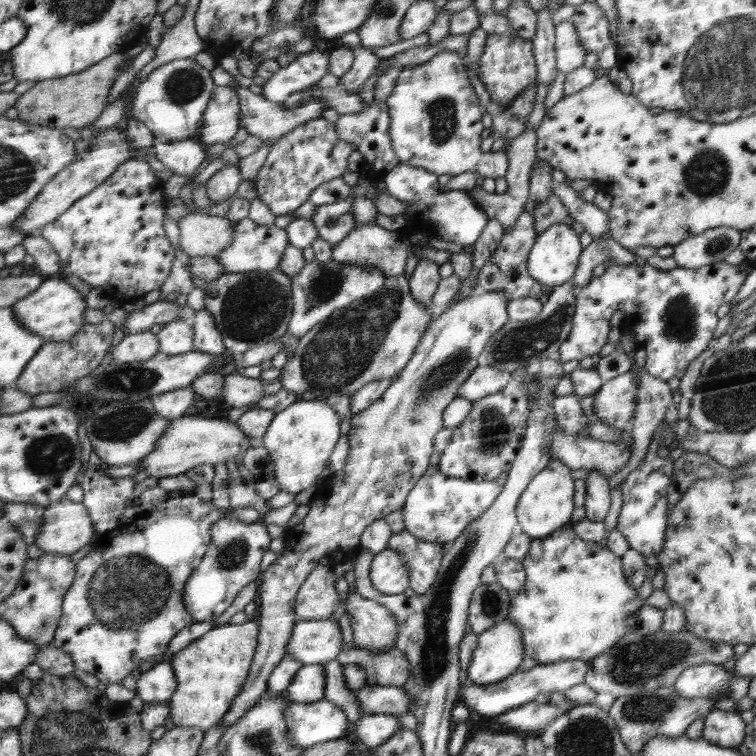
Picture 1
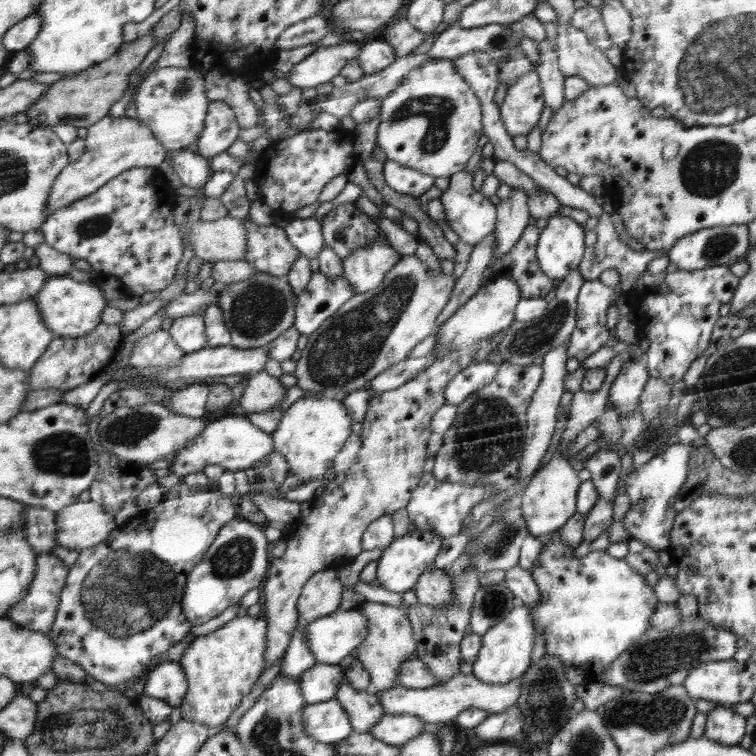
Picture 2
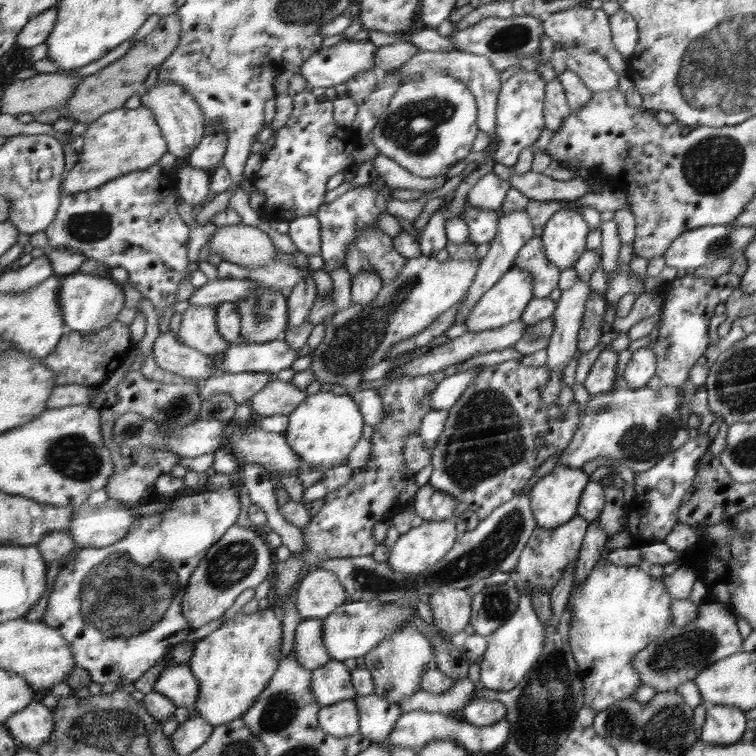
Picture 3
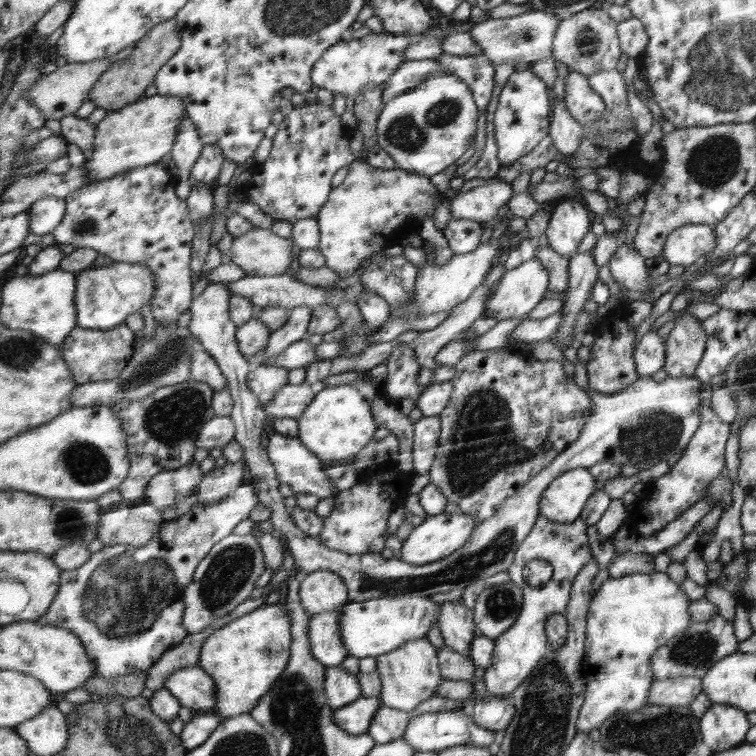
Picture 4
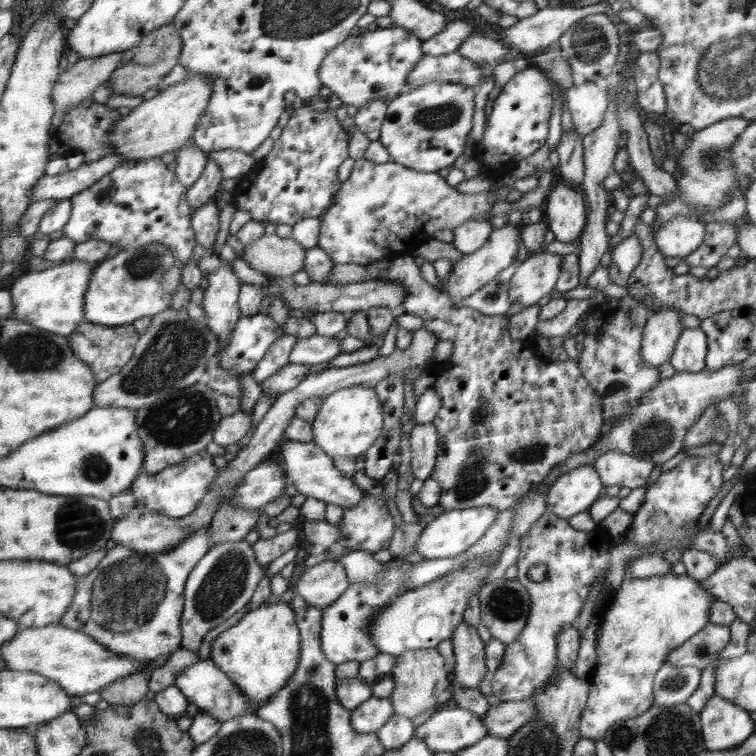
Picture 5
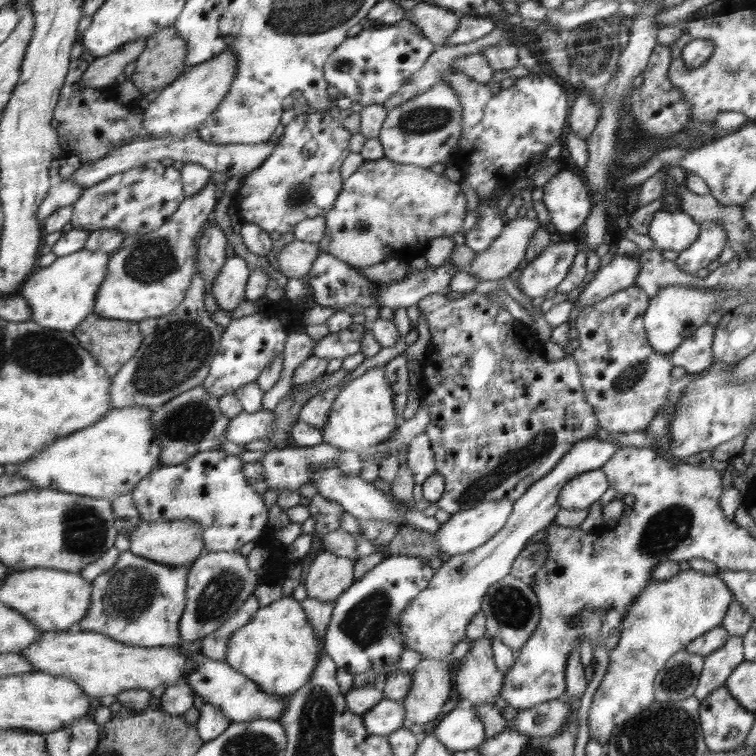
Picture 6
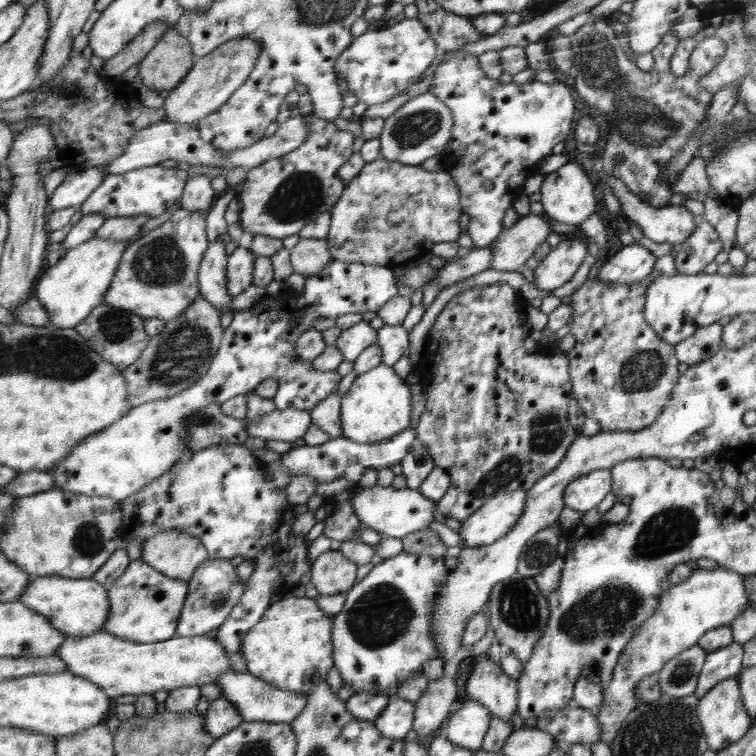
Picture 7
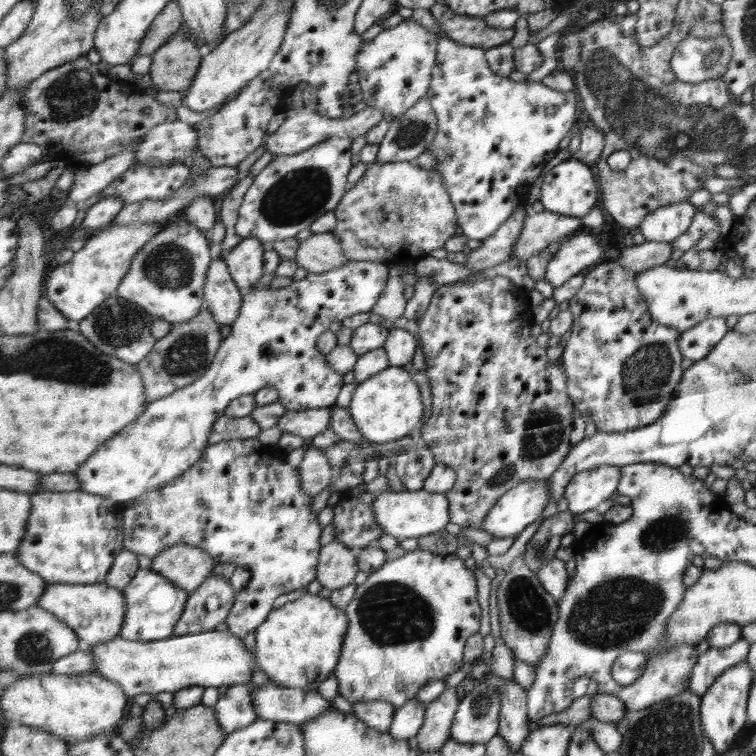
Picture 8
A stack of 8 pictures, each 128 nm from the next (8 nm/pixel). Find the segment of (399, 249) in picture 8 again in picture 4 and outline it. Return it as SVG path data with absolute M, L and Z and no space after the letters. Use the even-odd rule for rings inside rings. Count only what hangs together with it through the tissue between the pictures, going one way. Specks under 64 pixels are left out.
M365 160L350 163L344 182L330 191L328 202L315 216L320 229L317 249L325 255L325 266L340 273L340 278L352 276L366 258L390 246L400 245L408 232L419 234L422 222L433 218L442 195L429 176L404 169L383 169ZM488 180L484 185L469 188L450 199L448 210L452 219L467 219L486 224L497 218L498 209L506 204L512 195L510 184Z

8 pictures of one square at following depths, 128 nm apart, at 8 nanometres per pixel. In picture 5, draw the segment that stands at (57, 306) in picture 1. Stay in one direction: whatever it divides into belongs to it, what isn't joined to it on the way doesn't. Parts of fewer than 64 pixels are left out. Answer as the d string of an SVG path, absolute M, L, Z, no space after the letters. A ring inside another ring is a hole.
M150 243L150 246L128 249L102 260L85 296L85 320L103 326L122 326L144 317L154 319L160 312L170 308L185 265L164 243Z

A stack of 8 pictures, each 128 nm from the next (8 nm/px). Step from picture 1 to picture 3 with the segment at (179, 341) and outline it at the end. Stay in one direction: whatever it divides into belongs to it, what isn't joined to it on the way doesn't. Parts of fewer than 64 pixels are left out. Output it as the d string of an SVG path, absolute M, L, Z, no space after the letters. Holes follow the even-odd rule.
M214 304L190 306L183 314L178 335L180 343L209 357L222 357L233 344L219 334Z

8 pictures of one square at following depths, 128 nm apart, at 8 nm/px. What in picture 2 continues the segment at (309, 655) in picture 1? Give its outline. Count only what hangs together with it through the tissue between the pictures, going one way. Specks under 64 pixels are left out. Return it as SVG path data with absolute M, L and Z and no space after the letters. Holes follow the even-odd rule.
M356 606L306 623L309 647L317 663L336 664L360 647L369 635L369 617Z

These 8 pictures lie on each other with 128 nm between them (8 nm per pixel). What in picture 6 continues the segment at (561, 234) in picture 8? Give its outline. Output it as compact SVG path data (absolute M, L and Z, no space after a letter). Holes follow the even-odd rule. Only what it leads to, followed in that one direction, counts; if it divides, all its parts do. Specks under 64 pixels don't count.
M517 217L505 223L505 228L486 250L476 253L466 269L480 281L498 280L510 276L525 258L529 244L542 225L528 217Z

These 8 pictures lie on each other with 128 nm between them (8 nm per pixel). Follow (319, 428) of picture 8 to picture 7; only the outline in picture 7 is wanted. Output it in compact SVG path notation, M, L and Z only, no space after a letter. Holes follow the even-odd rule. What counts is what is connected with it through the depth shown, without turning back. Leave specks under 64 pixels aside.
M287 408L284 410L274 410L270 414L264 415L260 420L249 420L244 418L247 422L247 430L249 436L259 437L260 439L266 439L267 441L284 441L284 442L295 442L297 439L304 437L305 431L312 425L312 415L310 411L298 410L296 408Z

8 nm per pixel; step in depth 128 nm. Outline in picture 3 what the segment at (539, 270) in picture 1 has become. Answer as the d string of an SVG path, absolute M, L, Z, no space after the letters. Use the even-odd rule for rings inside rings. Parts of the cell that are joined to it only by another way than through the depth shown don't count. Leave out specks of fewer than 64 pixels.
M560 209L556 211L543 226L543 233L540 237L544 253L546 253L546 260L558 266L560 272L574 267L584 254L584 250L586 250L584 240L586 240L588 232L590 232L590 228L588 228L588 223L586 223L580 210Z

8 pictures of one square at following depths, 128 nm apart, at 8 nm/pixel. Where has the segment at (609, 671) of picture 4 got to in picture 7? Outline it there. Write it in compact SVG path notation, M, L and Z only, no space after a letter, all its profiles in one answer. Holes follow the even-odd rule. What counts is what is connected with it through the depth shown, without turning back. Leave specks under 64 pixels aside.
M724 567L710 571L696 569L684 583L670 586L652 618L622 651L612 682L602 687L602 706L593 711L601 721L600 741L611 744L630 712L640 706L637 686L642 679L658 673L674 656L696 645L706 632L730 625L749 607L745 576Z

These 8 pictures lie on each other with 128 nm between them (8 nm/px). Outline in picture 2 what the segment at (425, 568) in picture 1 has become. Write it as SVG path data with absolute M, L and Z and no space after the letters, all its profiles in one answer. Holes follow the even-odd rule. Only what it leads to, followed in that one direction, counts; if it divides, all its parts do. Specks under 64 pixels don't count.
M430 564L417 581L415 593L418 602L434 608L448 608L454 602L454 585L442 569Z

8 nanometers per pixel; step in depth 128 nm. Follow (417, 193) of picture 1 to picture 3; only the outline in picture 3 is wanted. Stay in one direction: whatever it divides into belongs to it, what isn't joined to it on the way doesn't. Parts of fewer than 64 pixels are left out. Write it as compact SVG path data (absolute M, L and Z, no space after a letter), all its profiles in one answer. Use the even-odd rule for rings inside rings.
M378 153L374 157L374 168L378 176L384 178L384 182L392 188L412 189L412 190L430 190L432 186L440 184L440 175L438 178L422 178L406 169L397 161L392 160L389 156ZM470 205L460 217L468 223L468 239L475 245L489 243L497 235L500 220L494 210Z

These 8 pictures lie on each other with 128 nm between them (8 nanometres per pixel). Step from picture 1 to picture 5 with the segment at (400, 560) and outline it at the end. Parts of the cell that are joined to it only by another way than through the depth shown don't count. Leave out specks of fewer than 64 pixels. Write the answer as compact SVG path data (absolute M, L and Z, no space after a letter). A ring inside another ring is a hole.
M489 507L467 508L457 511L444 510L434 520L425 525L422 534L418 536L414 552L418 552L427 559L445 559L464 554L474 543L479 542L482 536L494 523L497 522L501 509Z

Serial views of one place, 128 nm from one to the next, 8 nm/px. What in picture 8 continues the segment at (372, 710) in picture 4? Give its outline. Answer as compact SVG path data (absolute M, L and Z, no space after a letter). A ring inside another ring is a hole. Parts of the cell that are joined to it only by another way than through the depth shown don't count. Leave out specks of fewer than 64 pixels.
M417 698L409 700L404 706L397 707L396 718L389 728L390 735L394 739L409 739L418 734L422 720L426 712L426 703L419 701Z

